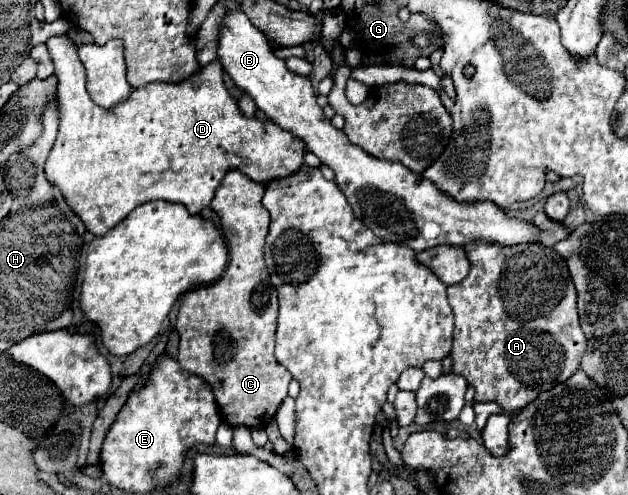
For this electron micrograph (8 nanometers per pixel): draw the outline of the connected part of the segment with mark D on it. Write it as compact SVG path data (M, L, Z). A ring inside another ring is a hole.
M55 36L47 42L47 48L49 48L49 54L53 56L53 62L55 62L55 74L57 74L57 94L59 94L59 106L61 106L61 124L59 124L59 134L57 134L57 140L51 148L51 154L47 158L47 164L45 164L45 174L49 178L51 184L59 186L67 204L73 208L73 212L83 220L83 224L87 226L87 230L95 236L103 236L107 234L111 228L115 228L135 206L139 204L145 204L147 200L165 200L165 202L179 202L183 204L189 214L199 214L203 208L207 208L213 200L213 194L219 186L219 182L223 180L223 176L227 174L227 170L239 170L243 172L245 176L249 176L251 180L255 182L261 182L261 184L267 184L269 180L279 180L279 178L287 178L291 176L293 172L297 172L303 164L305 164L305 144L301 138L291 138L291 134L287 134L283 128L279 128L273 120L265 118L265 120L259 120L259 118L247 118L241 114L239 106L237 106L237 100L231 98L231 94L227 92L225 84L223 84L223 68L219 62L213 62L213 64L207 64L205 68L201 68L197 72L197 76L189 78L189 80L183 80L179 84L167 84L167 82L149 82L145 84L143 88L137 88L129 94L127 100L121 100L119 104L115 104L113 108L105 110L101 106L97 106L91 96L87 94L87 88L85 88L85 68L77 56L77 48L75 44L71 44L71 40L67 36Z

